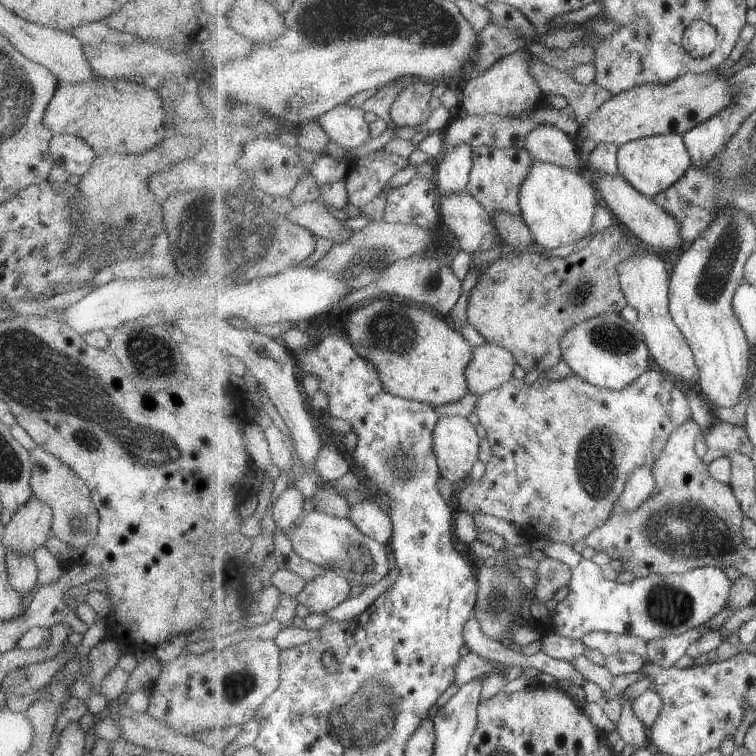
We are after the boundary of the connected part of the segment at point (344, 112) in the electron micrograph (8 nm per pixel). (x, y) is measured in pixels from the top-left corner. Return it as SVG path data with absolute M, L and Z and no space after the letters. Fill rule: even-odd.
M337 105L318 121L332 140L347 151L371 140L371 126L365 122L365 110L361 106Z

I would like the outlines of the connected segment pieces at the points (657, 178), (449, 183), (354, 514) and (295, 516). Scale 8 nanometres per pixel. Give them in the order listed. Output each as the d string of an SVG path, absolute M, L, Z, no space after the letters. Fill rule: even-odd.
M677 133L648 136L621 145L618 163L620 174L639 192L651 198L673 186L694 165L684 134Z
M459 144L449 148L449 152L436 163L436 180L439 195L453 196L468 190L470 174L473 170L473 147Z
M378 497L351 505L349 517L365 536L386 546L387 542L391 542L393 520L388 509Z
M297 486L287 487L277 498L271 516L277 529L289 530L305 514L305 497Z

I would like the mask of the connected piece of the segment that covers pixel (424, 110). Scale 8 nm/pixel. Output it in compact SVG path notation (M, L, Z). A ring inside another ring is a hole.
M421 80L421 84L412 82L395 99L391 109L391 116L396 126L416 127L425 124L431 118L431 83Z

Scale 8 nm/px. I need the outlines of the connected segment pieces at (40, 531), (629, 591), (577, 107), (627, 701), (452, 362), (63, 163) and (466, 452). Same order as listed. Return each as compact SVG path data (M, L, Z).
M31 498L12 513L4 526L2 545L15 554L31 554L51 536L52 512L49 506Z
M545 542L540 548L547 557L567 563L573 569L569 594L551 610L552 633L569 640L586 640L593 631L633 635L643 640L659 640L679 636L708 620L727 607L734 580L719 567L699 567L685 574L650 574L628 583L607 580L603 568L584 558L567 543Z
M527 48L519 50L531 58L531 74L535 76L537 84L543 90L543 96L559 94L564 96L571 107L574 108L577 120L585 124L589 116L599 110L614 94L606 88L597 86L597 83L588 85L579 84L573 78L571 71L560 71L546 65L541 59L531 54Z
M629 696L623 697L623 714L615 727L618 730L618 734L625 744L630 744L638 751L641 748L649 748L647 745L647 727L637 714L633 710L633 702L635 699L629 698Z
M383 297L357 308L347 318L346 333L355 350L377 366L385 390L395 396L439 406L470 392L466 371L474 348L447 317L439 318L402 298Z
M52 135L49 138L49 154L52 164L57 164L66 174L87 174L96 154L76 136Z
M441 415L433 432L433 446L442 476L454 485L470 478L475 462L480 460L481 441L467 417Z

